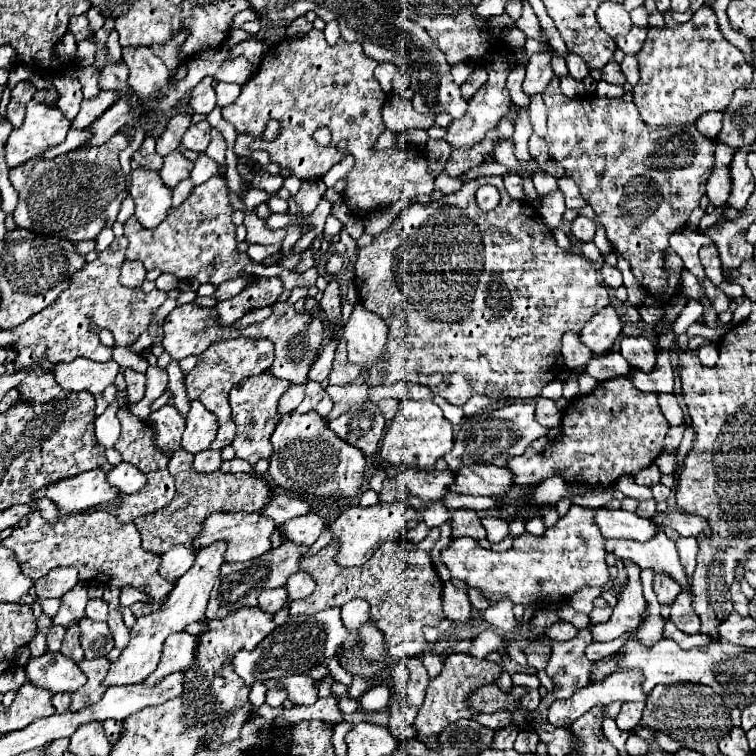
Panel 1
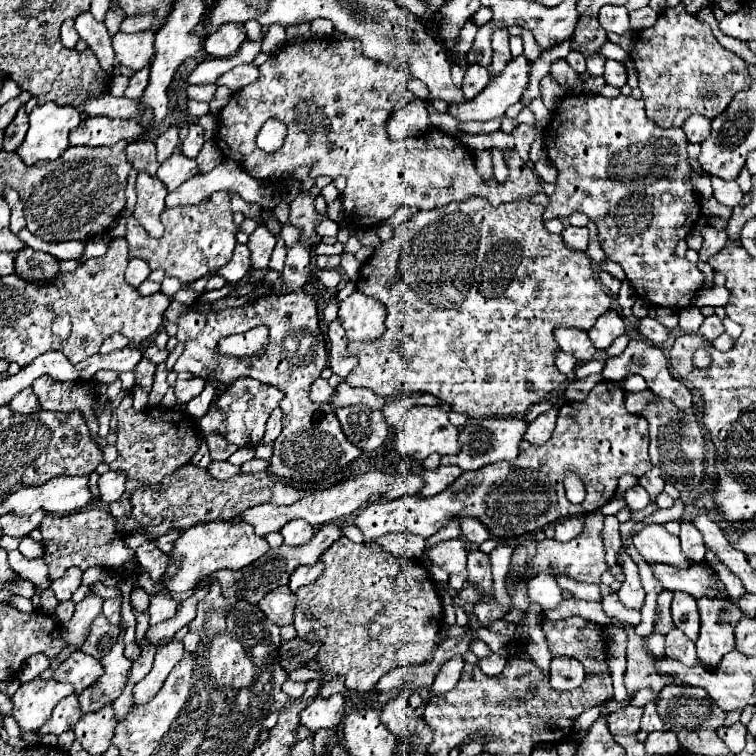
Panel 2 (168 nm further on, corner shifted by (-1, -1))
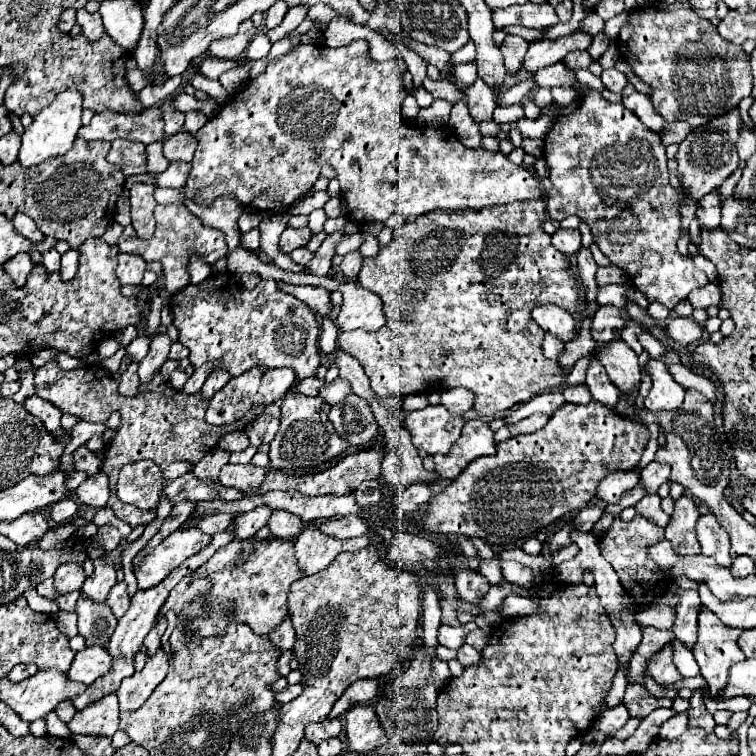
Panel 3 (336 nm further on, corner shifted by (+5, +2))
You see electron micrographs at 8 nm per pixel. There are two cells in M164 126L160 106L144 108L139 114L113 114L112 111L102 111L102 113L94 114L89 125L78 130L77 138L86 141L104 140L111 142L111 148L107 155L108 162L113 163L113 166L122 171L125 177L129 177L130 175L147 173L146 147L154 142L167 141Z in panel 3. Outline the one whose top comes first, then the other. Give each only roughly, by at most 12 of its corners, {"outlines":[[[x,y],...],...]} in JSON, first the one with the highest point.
{"outlines":[[[160,106],[94,114],[77,138],[167,141]],[[117,138],[107,160],[125,177],[147,173],[147,145]]]}

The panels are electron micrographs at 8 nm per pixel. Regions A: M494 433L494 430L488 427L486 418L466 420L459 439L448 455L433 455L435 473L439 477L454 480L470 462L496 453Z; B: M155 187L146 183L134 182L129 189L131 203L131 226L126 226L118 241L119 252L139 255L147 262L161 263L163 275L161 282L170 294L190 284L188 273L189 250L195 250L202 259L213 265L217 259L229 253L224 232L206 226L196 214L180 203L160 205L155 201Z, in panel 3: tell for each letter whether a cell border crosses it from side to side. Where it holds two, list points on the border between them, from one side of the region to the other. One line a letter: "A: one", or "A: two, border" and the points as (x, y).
A: one
B: two, border (156, 203), (152, 212), (154, 232), (149, 237), (138, 237), (131, 225)

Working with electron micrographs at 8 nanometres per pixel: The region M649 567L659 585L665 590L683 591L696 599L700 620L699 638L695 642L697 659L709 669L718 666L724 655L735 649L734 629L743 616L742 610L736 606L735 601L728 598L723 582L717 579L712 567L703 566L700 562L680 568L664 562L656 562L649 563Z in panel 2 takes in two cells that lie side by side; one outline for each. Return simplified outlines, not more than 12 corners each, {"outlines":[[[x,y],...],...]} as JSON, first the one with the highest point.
{"outlines":[[[649,563],[665,590],[694,599],[724,596],[712,567]],[[724,596],[697,598],[697,659],[713,669],[735,649],[743,613]]]}

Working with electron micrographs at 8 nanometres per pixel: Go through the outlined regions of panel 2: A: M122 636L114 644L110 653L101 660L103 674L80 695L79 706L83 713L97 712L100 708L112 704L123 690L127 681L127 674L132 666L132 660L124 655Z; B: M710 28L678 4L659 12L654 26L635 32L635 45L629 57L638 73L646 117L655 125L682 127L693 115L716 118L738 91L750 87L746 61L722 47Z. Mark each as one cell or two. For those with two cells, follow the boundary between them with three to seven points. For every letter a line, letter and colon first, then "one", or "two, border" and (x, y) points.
A: one
B: one

